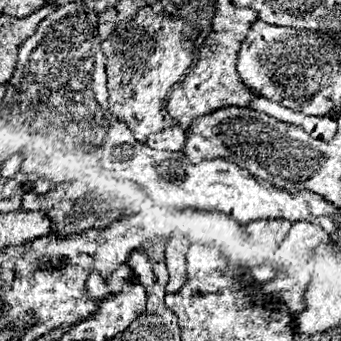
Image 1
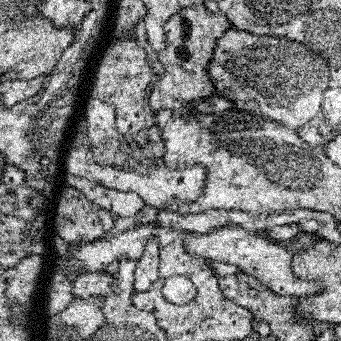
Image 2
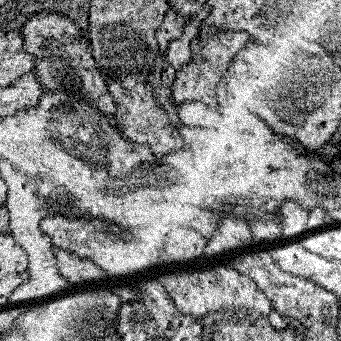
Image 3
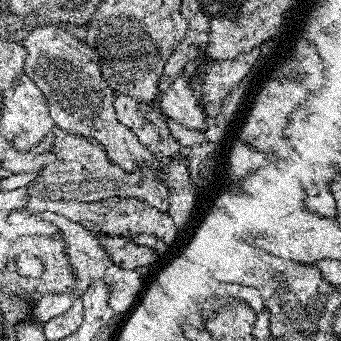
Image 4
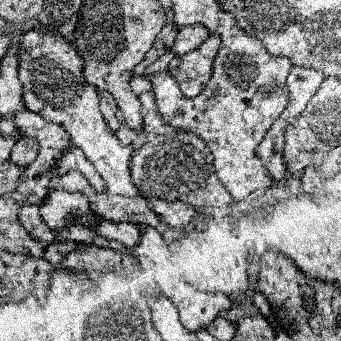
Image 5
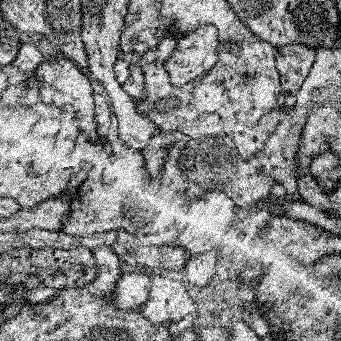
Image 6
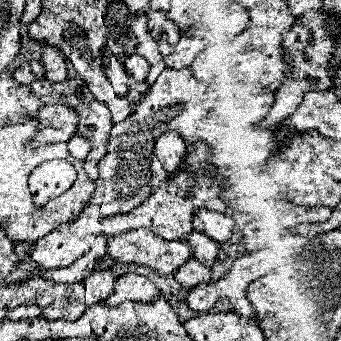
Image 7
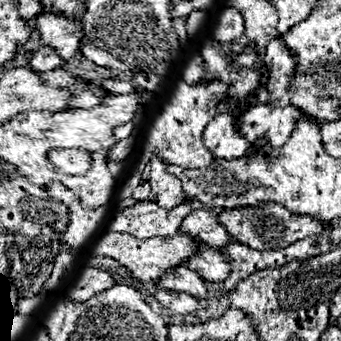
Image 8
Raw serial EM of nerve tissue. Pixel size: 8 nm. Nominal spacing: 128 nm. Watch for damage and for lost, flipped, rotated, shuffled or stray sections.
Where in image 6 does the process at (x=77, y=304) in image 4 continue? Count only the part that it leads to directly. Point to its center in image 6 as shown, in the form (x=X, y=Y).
(x=44, y=294)

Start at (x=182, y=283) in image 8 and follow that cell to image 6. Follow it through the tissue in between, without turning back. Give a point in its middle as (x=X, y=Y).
(x=201, y=271)

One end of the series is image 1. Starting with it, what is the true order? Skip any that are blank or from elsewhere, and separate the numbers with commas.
1, 2, 3, 4, 5, 6, 7, 8

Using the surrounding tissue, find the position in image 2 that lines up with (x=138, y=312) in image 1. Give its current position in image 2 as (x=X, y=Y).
(x=104, y=314)

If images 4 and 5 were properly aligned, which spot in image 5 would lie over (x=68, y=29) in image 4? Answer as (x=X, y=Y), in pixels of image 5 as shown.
(x=52, y=19)

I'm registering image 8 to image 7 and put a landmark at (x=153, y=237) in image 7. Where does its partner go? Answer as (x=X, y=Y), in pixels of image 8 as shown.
(x=126, y=237)

